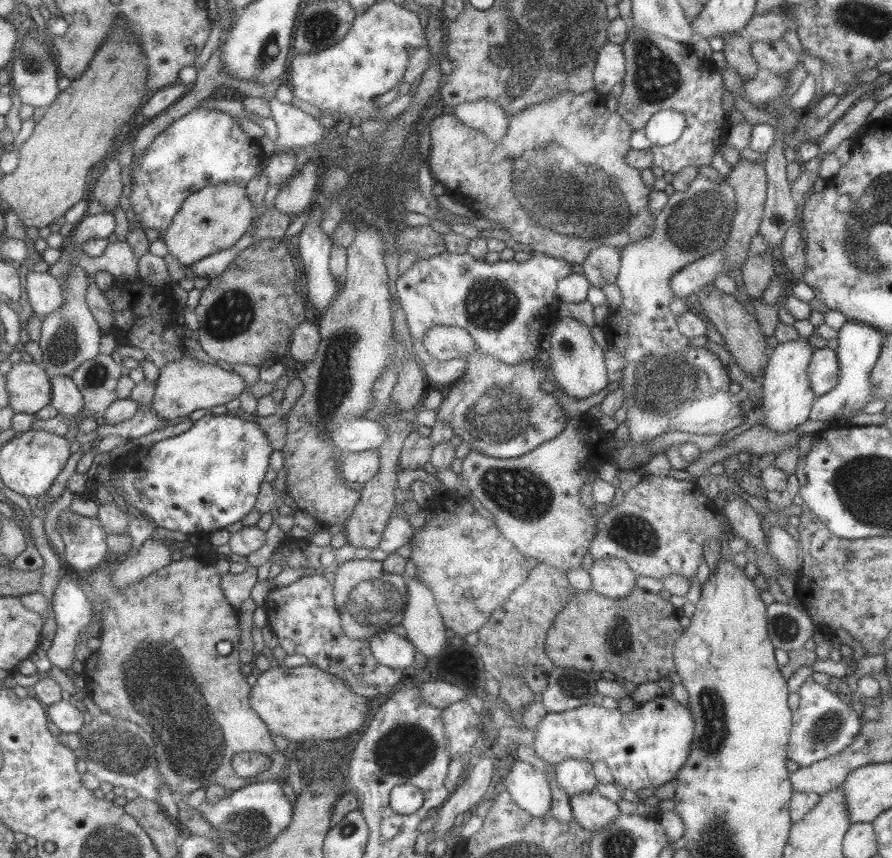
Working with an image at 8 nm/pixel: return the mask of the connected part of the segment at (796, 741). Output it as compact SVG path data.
M811 677L800 685L796 692L799 696L798 707L791 715L786 759L795 762L798 767L806 767L849 746L859 733L862 720L851 709L850 703L830 692L827 686L817 684Z

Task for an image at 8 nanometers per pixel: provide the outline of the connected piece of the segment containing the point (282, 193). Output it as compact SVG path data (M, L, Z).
M311 160L301 170L295 171L289 184L278 190L273 200L274 210L293 217L309 210L316 194L314 191L318 179L316 170L317 166Z

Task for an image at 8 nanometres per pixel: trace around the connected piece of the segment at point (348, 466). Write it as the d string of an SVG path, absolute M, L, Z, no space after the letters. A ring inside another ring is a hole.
M373 448L343 454L341 471L345 482L357 482L362 484L375 476L378 468L378 454Z

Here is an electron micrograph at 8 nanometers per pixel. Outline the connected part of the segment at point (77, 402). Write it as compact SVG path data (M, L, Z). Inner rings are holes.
M68 376L48 377L51 383L50 405L57 414L65 414L70 418L80 413L83 408L83 399L79 389Z

